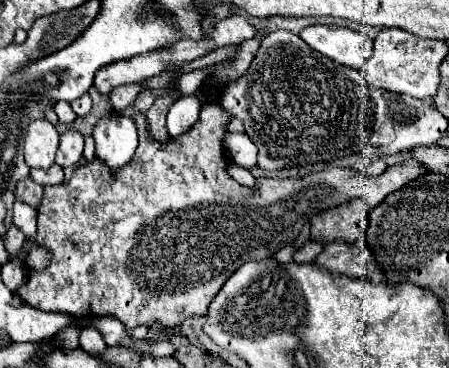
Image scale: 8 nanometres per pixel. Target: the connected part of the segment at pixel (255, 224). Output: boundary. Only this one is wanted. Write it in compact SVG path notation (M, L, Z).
M203 105L201 107L201 115L199 121L185 131L179 137L169 137L167 143L159 143L157 139L153 139L149 135L149 123L145 113L137 113L131 115L131 119L137 123L137 133L139 133L139 147L133 155L133 159L119 169L109 169L107 165L103 165L99 159L93 159L91 163L79 165L71 179L53 187L45 187L43 199L41 199L41 207L37 211L37 233L35 233L35 243L45 247L51 253L51 263L45 269L29 269L29 277L27 281L17 289L17 295L29 303L31 307L41 307L41 311L53 311L53 313L65 313L65 315L77 315L77 317L85 317L85 315L113 315L117 317L125 329L135 329L139 325L159 325L163 329L173 329L179 327L185 319L195 317L195 315L205 315L213 295L217 295L217 291L221 289L221 285L225 283L225 279L229 279L229 275L233 275L233 271L237 267L241 267L245 261L253 261L253 259L265 259L265 257L273 257L275 251L279 251L283 245L289 245L297 239L301 227L307 223L307 219L311 219L313 215L317 215L317 211L325 211L329 207L337 207L337 203L347 203L349 199L357 199L361 197L369 209L375 209L385 195L401 189L405 183L417 179L419 175L425 173L423 165L419 165L413 159L405 159L401 163L395 163L391 167L385 169L385 173L377 175L377 177L367 177L363 173L357 173L353 169L323 169L319 173L311 173L305 177L287 177L287 179L273 179L273 177L261 177L257 179L257 187L243 187L239 185L235 179L231 179L225 171L225 157L223 157L223 147L221 147L221 139L223 139L223 125L227 123L229 115L225 115L225 111L221 111L219 105Z

